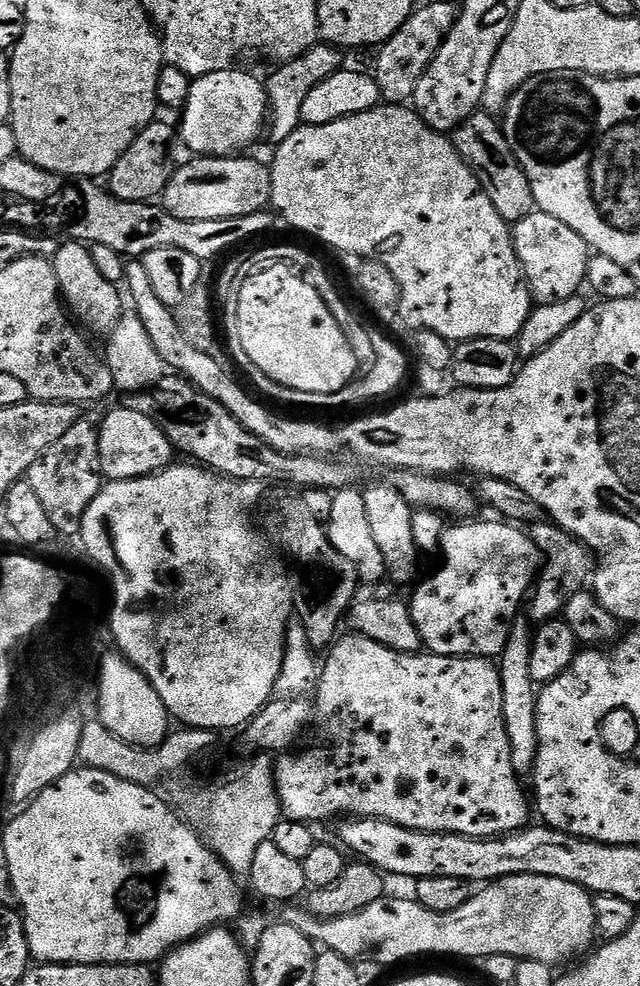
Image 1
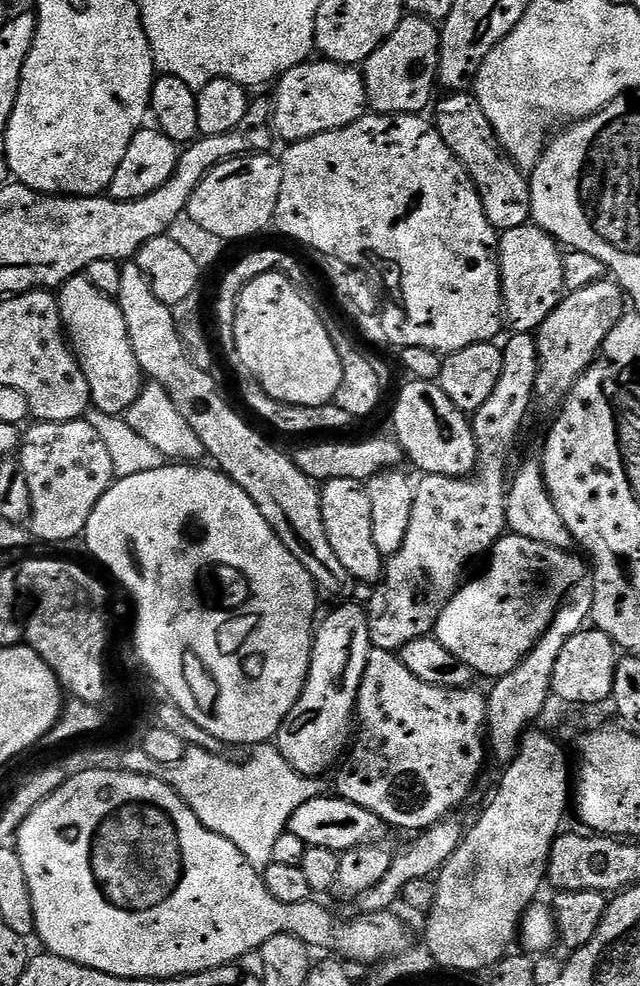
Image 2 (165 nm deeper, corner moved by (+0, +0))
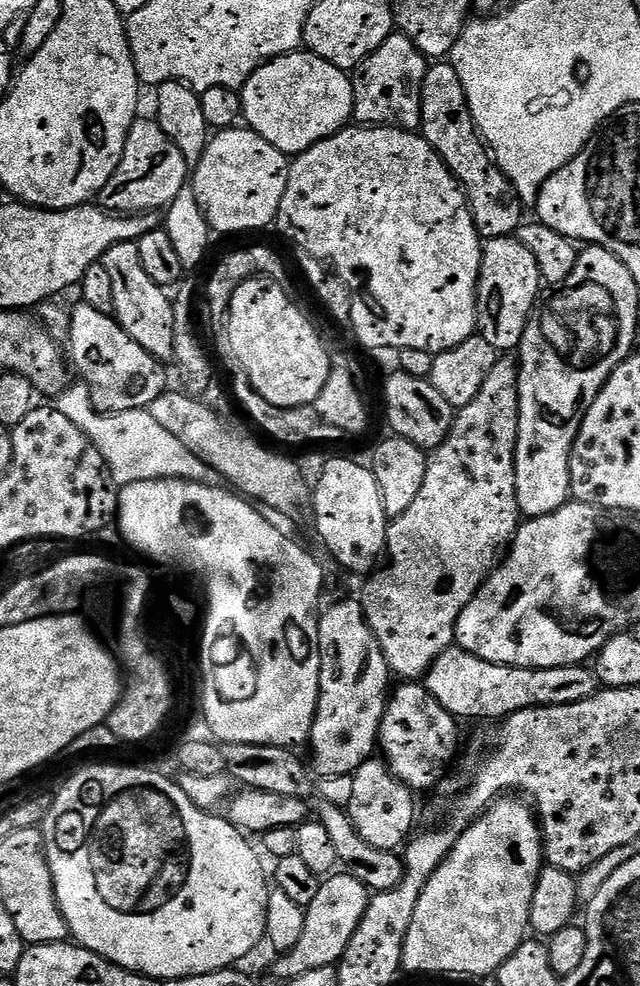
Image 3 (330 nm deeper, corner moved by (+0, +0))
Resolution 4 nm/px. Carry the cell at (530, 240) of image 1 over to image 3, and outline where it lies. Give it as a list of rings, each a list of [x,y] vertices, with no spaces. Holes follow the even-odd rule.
[[[512,236],[487,241],[483,249],[480,281],[476,283],[478,335],[490,342],[490,346],[494,346],[497,353],[512,354],[519,349],[528,320],[541,299],[542,281],[538,262],[534,262],[534,254],[530,254],[530,250],[526,250],[526,246],[522,246],[522,242]]]

